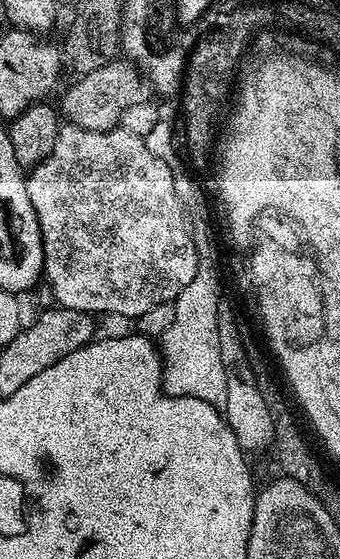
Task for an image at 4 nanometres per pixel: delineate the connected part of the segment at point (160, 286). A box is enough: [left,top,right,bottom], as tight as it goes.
[26,125,198,317]

